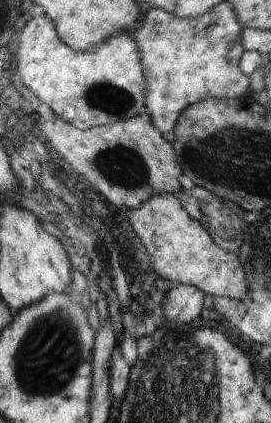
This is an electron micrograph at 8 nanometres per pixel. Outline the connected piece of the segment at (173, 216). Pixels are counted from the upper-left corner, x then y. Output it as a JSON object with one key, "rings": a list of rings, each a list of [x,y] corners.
{"rings":[[[170,193],[153,194],[141,207],[125,211],[135,237],[145,247],[154,271],[163,279],[172,280],[173,284],[193,285],[213,297],[228,297],[235,301],[247,297],[249,285],[238,253],[221,249],[205,228],[187,213],[179,196]]]}

